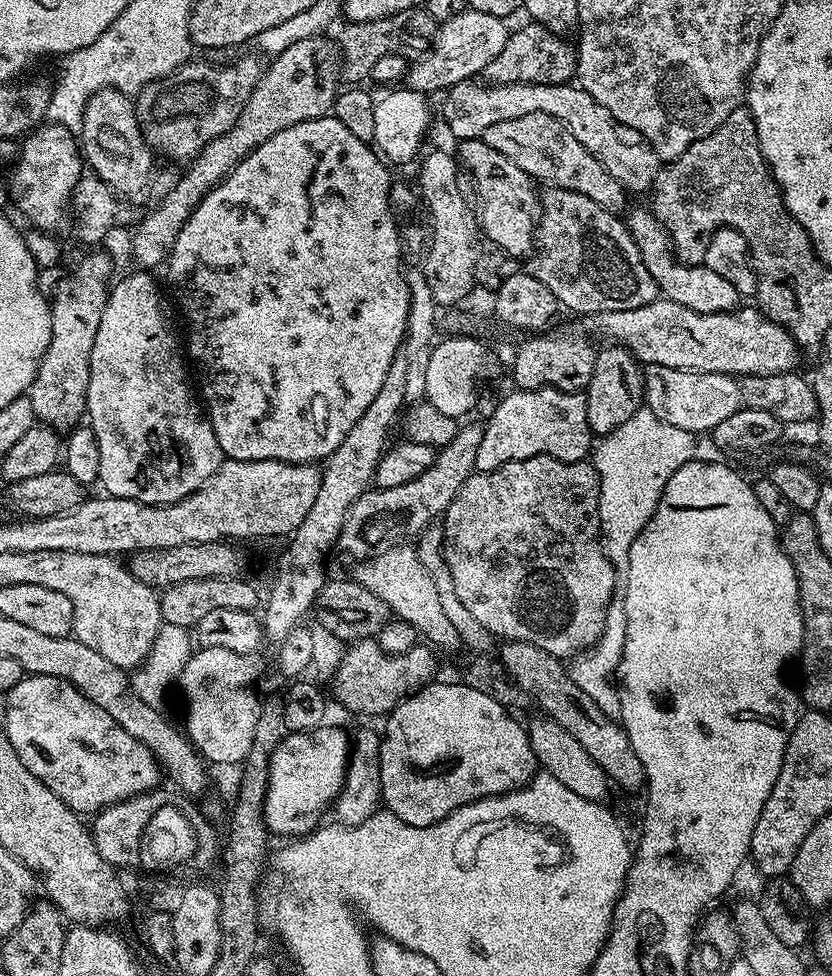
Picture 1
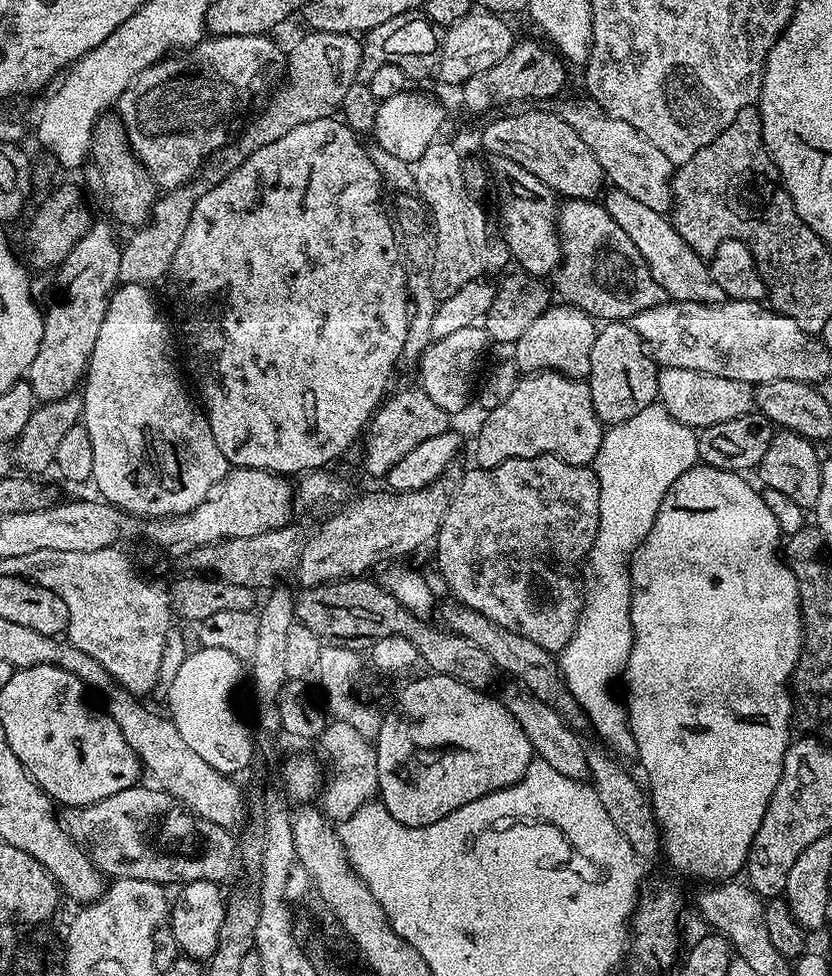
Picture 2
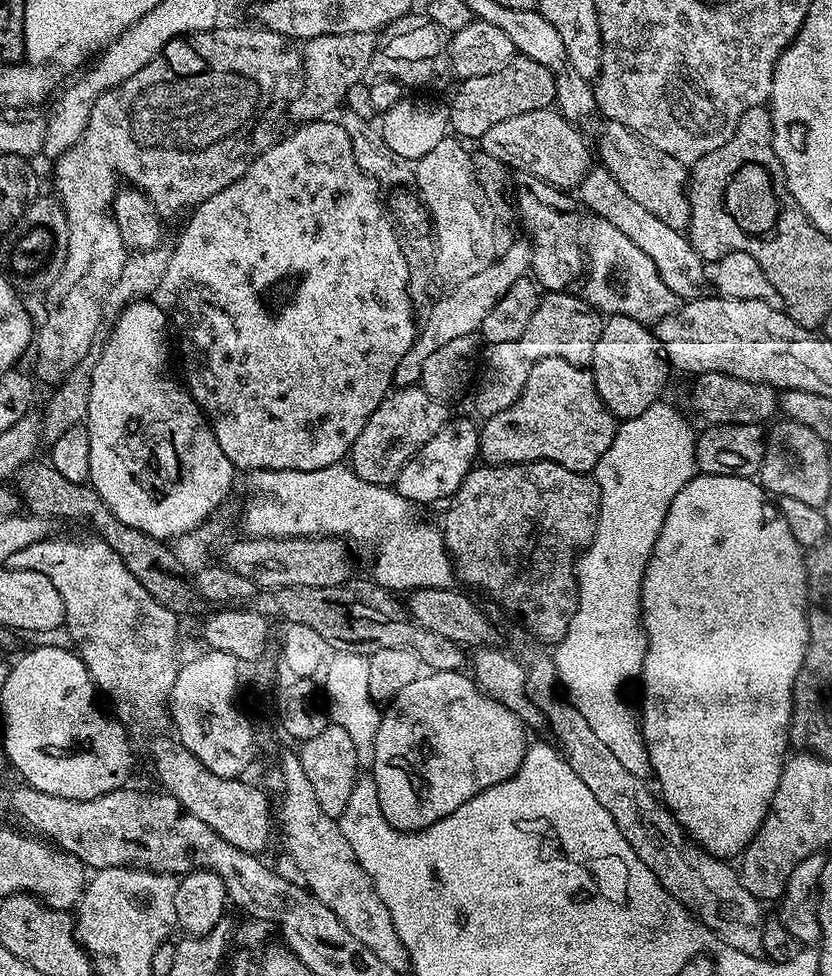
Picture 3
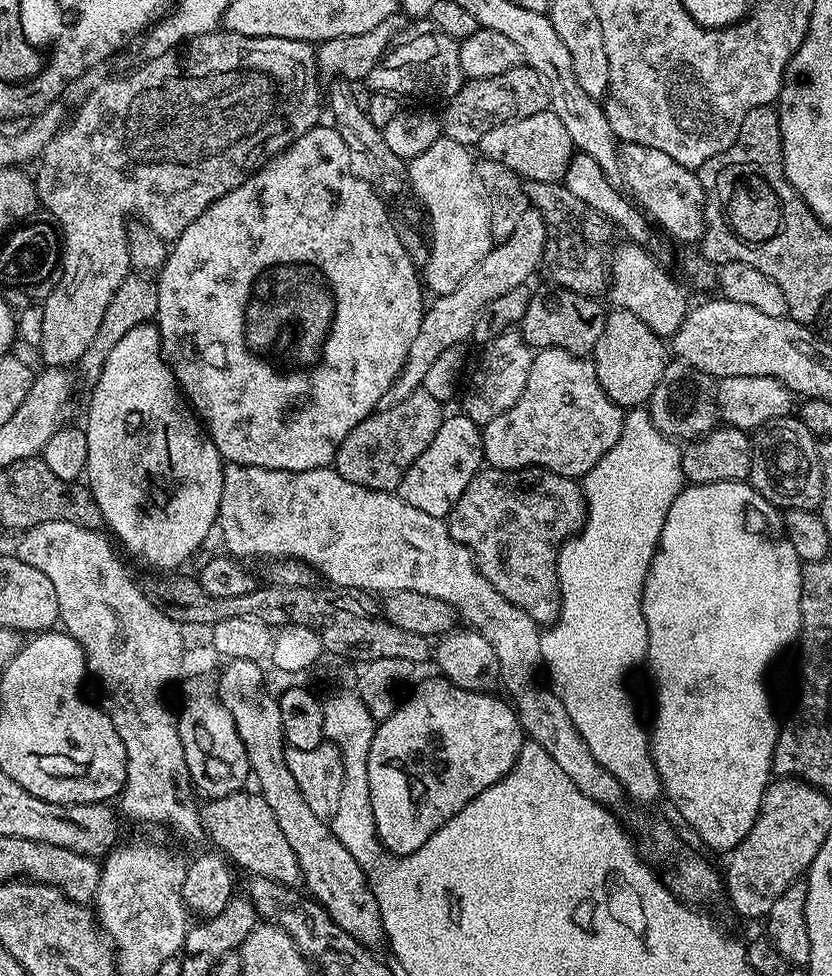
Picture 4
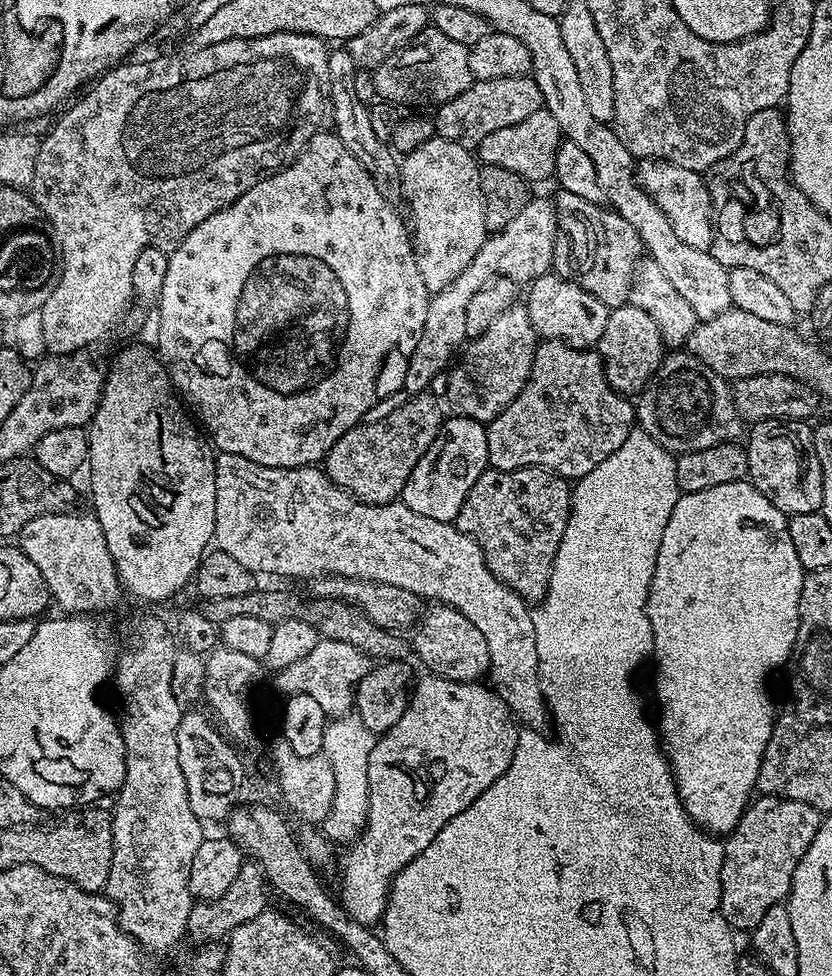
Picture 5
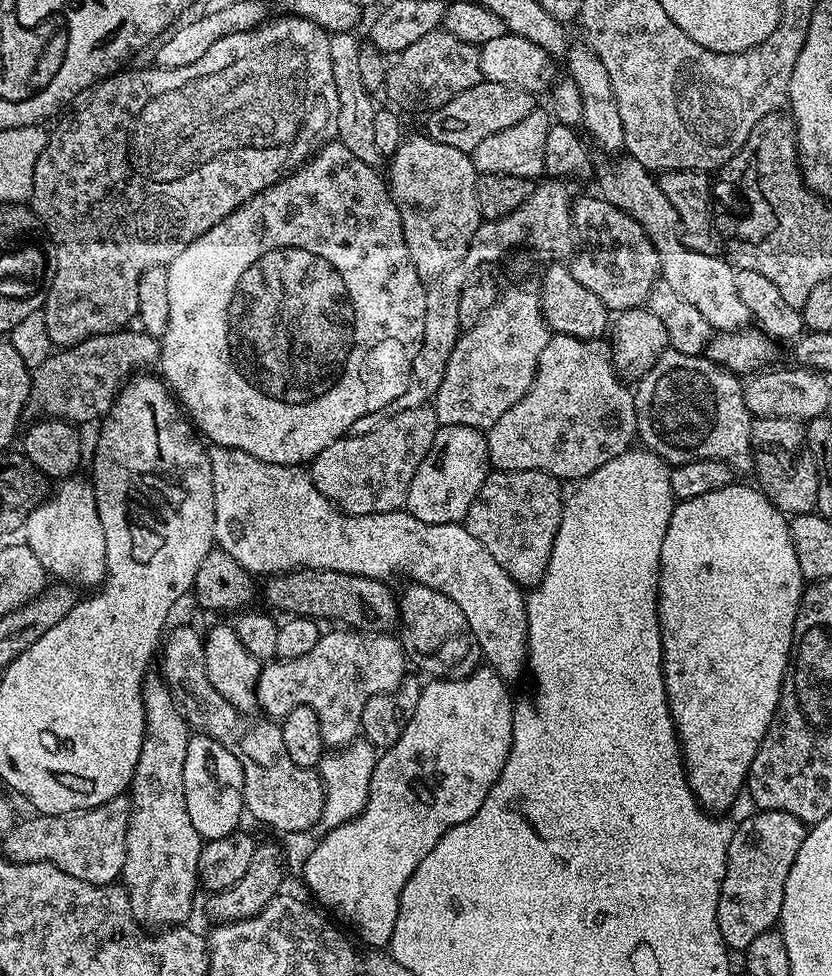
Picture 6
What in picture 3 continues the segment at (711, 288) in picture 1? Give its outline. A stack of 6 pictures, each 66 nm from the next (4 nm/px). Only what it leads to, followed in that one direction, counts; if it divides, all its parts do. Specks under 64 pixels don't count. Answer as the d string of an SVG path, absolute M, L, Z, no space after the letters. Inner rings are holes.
M602 166L589 168L580 183L578 200L583 207L585 204L589 208L589 213L601 216L610 222L610 226L618 226L618 230L622 230L622 234L626 234L626 238L630 238L630 242L634 242L634 246L654 262L662 282L666 282L681 301L699 300L705 295L706 261L694 251L687 235L681 229L666 226L666 222L654 218L654 214L644 209L635 198L630 198L630 194L614 182L610 170Z

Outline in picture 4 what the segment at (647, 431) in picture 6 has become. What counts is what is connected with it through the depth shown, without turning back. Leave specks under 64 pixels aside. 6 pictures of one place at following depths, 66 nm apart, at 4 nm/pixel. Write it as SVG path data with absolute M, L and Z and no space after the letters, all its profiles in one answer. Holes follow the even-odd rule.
M682 362L671 363L648 403L648 413L652 424L671 439L684 438L688 442L707 435L713 431L714 420L718 418L711 377Z

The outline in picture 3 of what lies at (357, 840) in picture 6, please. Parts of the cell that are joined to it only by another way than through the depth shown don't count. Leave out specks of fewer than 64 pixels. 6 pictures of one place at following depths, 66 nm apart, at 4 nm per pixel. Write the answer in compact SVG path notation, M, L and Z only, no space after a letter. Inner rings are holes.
M425 671L417 680L410 682L410 686L398 690L395 698L383 709L380 725L376 731L376 741L370 753L370 759L372 759L370 775L373 782L376 783L378 806L382 806L382 814L386 818L386 822L399 832L423 832L434 822L454 814L454 810L458 810L458 806L470 802L470 798L482 794L482 790L490 790L490 786L498 786L502 782L506 782L518 770L518 766L522 766L524 752L530 743L529 737L524 737L524 732L526 733L526 725L502 702L498 702L482 690L478 690L478 686L472 681L471 675L465 674L463 671Z

